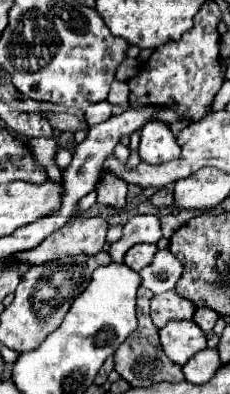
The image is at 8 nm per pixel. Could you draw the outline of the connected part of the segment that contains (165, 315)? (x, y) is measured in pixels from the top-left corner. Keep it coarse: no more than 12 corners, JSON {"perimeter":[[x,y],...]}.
{"perimeter":[[175,290],[153,296],[157,328],[171,320],[191,320],[195,306]]}

